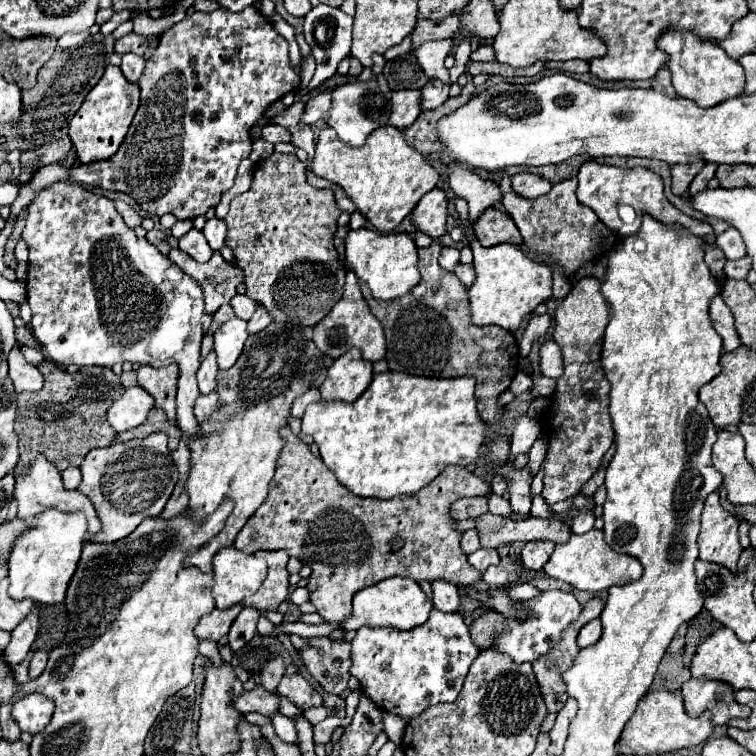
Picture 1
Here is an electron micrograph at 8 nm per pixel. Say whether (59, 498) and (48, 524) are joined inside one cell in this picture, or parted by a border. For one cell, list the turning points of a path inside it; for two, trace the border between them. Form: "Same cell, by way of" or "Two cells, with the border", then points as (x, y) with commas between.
Two cells, with the border (31, 526), (36, 525), (34, 517), (49, 508), (59, 509), (63, 512), (81, 511), (86, 516), (88, 522), (84, 544)

